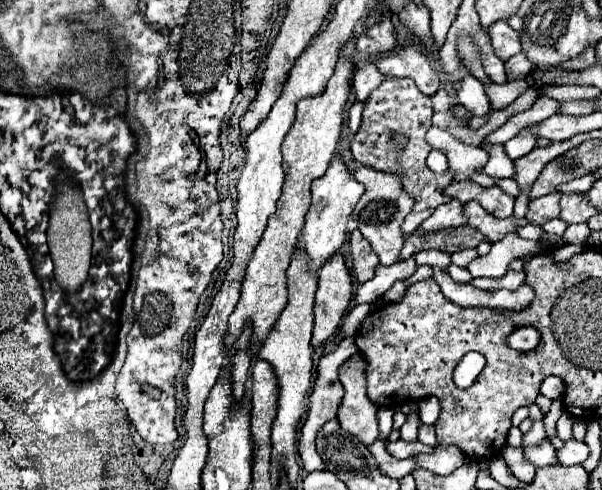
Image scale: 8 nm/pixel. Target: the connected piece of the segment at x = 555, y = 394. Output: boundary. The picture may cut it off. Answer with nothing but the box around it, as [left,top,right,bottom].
[540,376,564,400]

